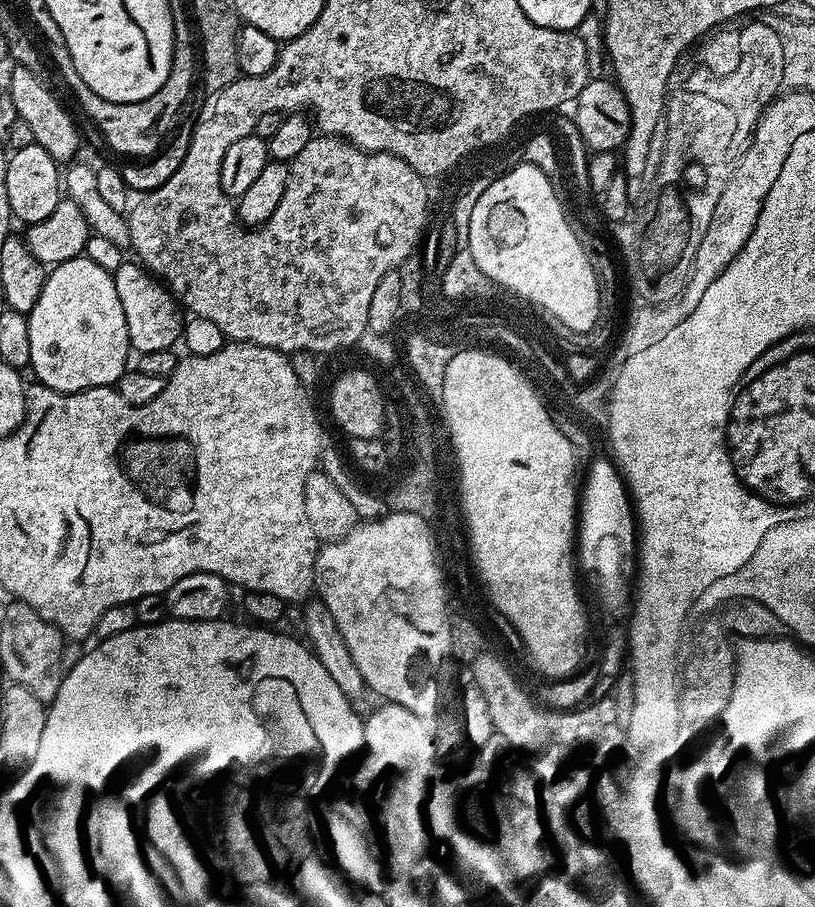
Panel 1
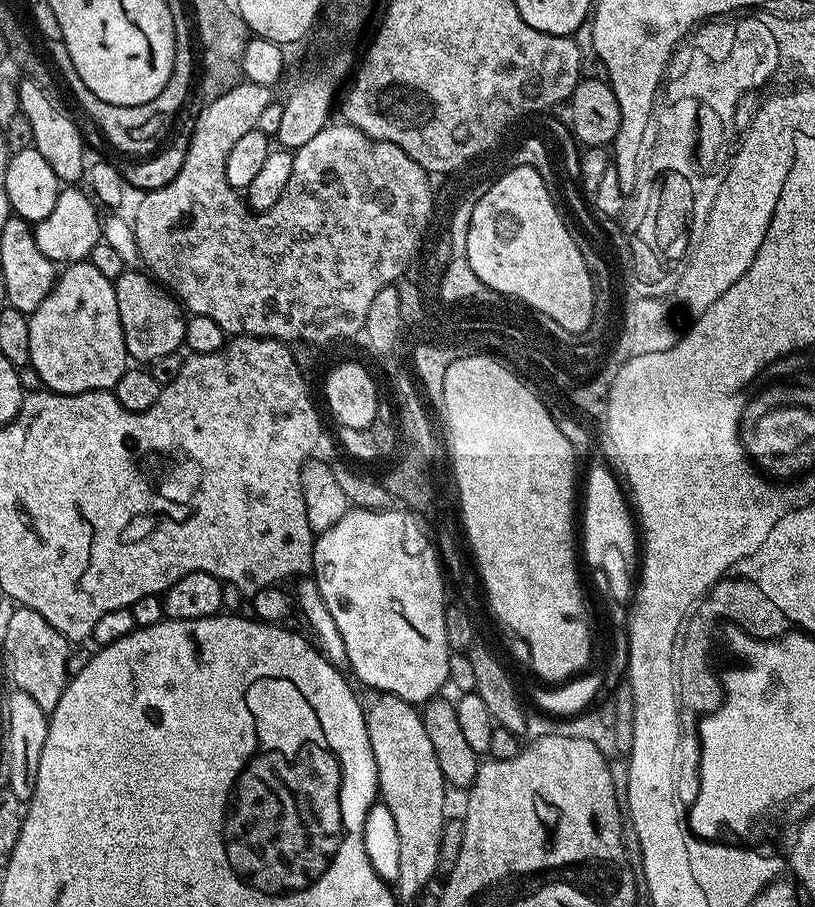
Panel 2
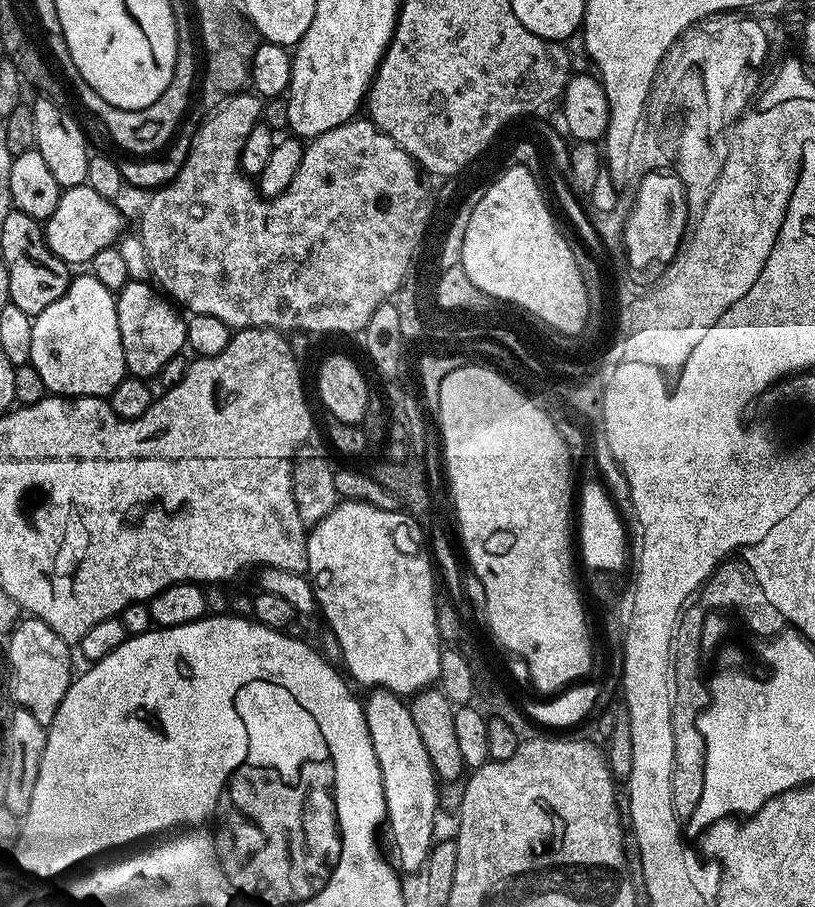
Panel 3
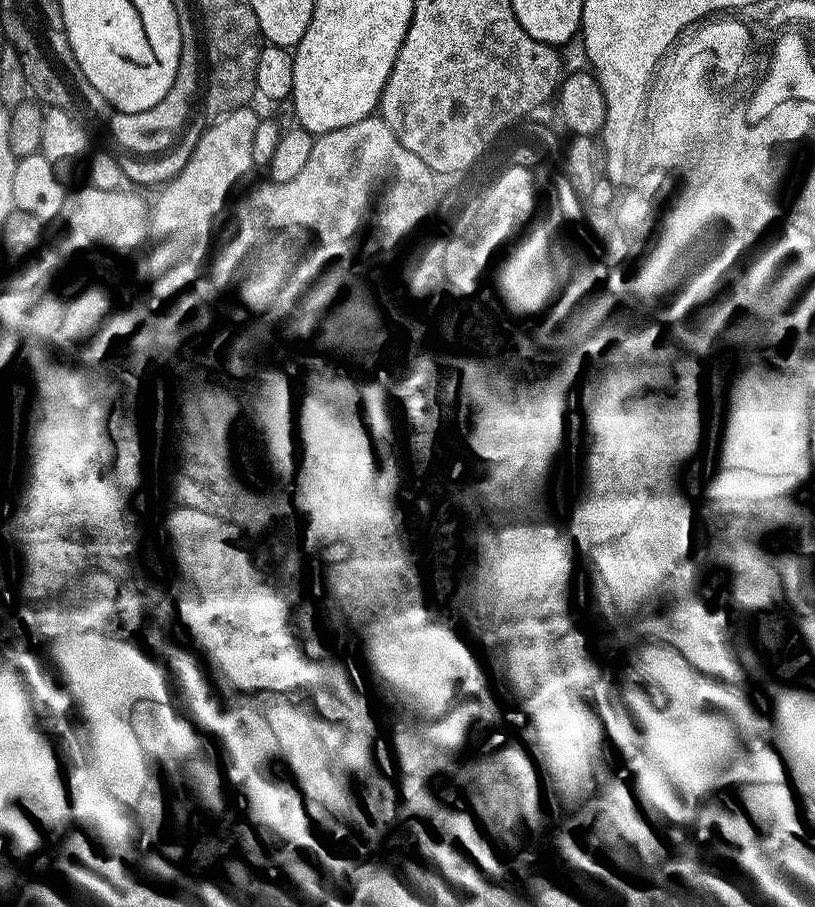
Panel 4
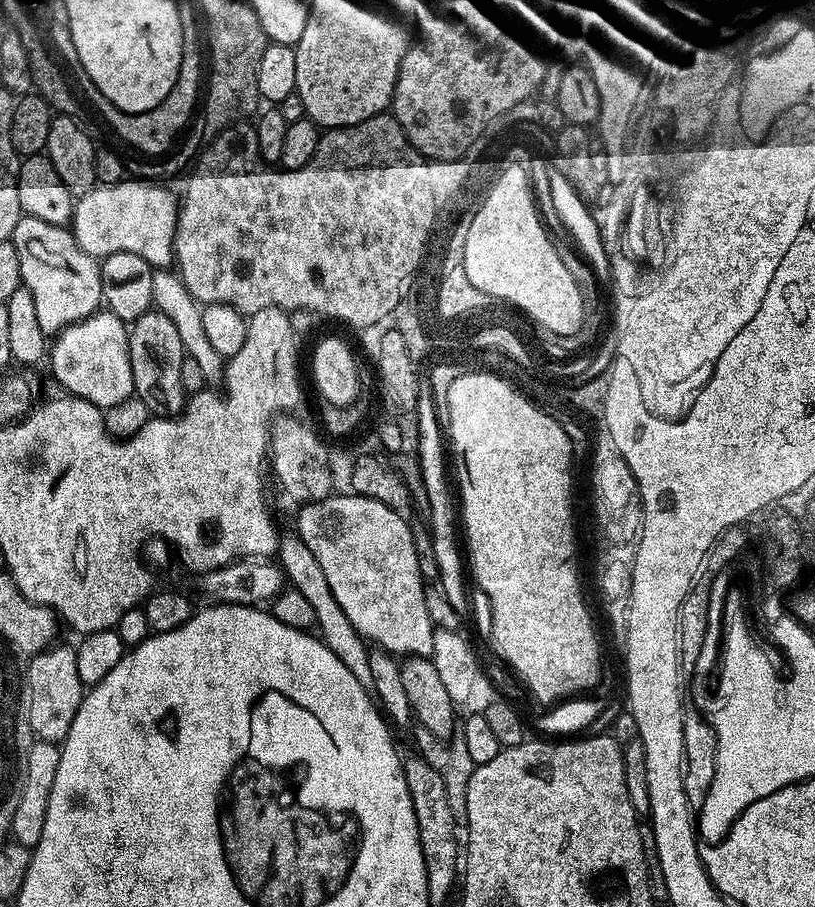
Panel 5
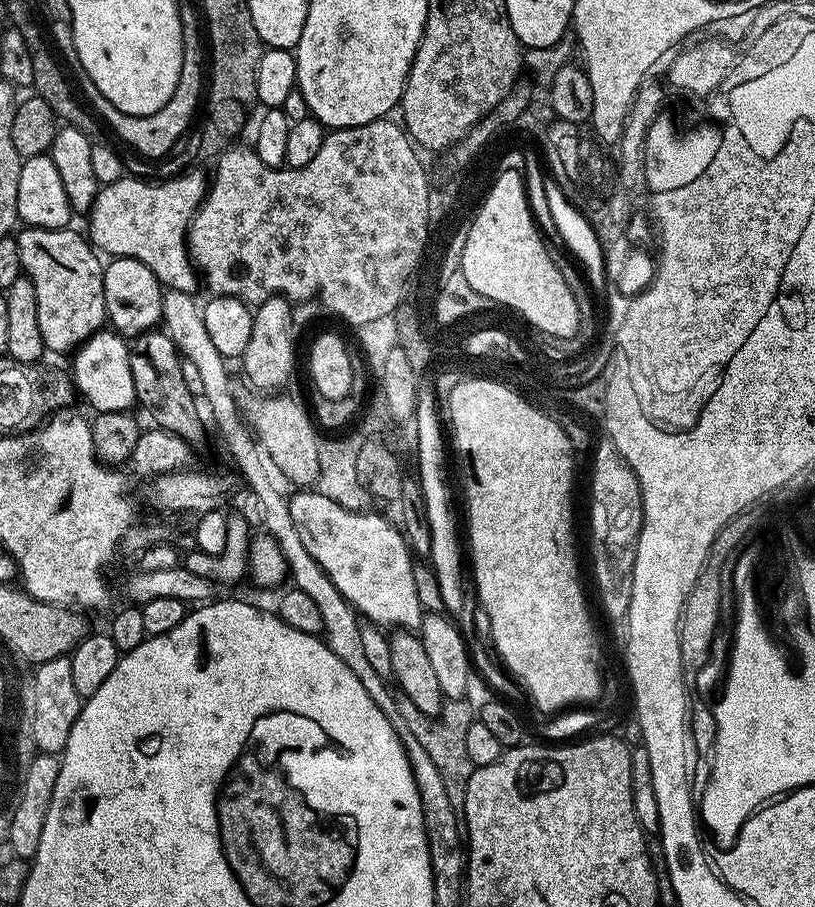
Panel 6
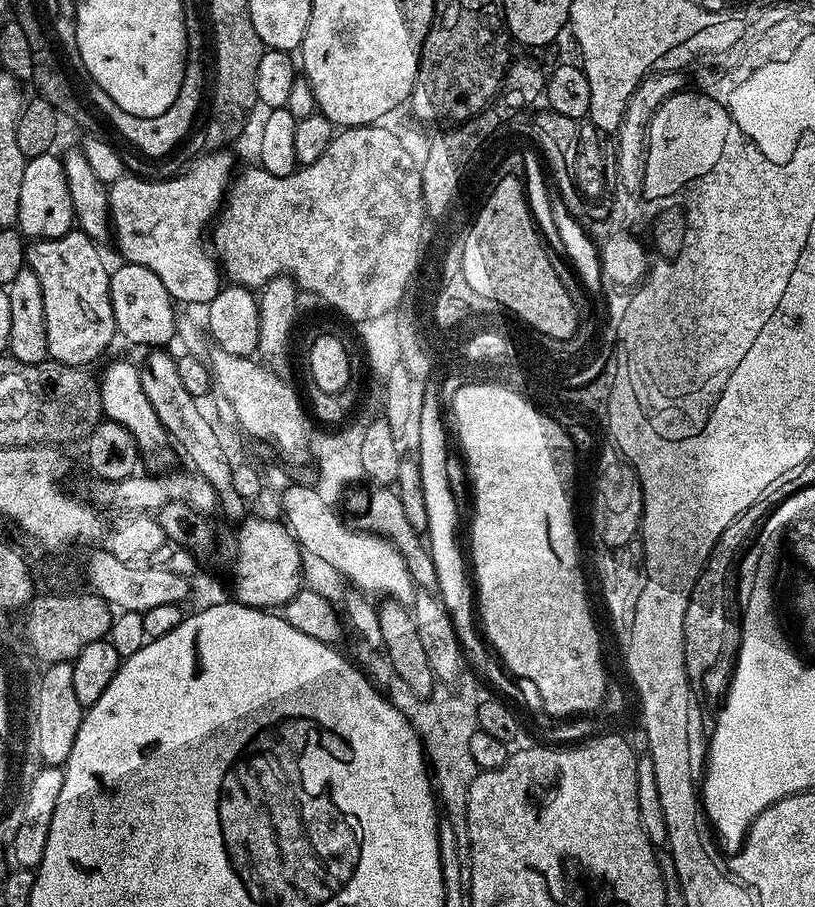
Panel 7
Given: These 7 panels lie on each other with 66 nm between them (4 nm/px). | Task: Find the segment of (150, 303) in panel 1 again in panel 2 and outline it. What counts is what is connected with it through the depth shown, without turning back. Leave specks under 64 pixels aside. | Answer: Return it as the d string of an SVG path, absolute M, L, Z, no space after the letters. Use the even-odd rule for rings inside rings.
M132 268L125 269L124 273L113 281L113 284L128 357L138 364L151 364L156 359L178 350L178 345L176 345L176 338L178 342L178 328L176 332L178 302L153 277L145 271L139 271Z

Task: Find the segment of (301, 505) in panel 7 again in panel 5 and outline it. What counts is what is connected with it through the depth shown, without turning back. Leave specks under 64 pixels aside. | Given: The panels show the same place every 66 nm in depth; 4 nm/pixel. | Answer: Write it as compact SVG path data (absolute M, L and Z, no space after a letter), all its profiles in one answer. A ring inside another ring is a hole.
M331 494L324 500L305 503L299 510L301 512L294 526L295 531L299 533L302 542L310 548L310 553L314 554L314 558L326 574L330 590L353 624L354 630L365 641L391 654L404 652L403 654L431 657L434 629L430 622L430 614L426 614L425 581L419 574L409 521L394 514L390 506L382 506L382 502L374 498L355 494Z

